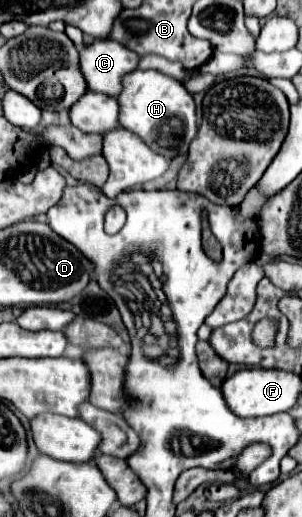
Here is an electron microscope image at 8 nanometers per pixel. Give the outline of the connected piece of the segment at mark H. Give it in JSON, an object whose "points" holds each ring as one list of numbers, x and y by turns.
{"points":[[135,70,123,78,123,92,117,100,121,106,121,126,141,136,151,150,167,158,187,154,191,140,197,136,197,118,193,96,179,80,159,70]]}

